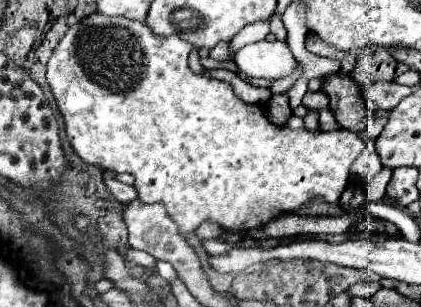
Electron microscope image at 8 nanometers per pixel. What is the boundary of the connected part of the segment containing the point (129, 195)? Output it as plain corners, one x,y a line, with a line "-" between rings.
109,175
105,177
105,185
107,185
107,189
111,191
111,195
113,195
117,201
121,201
123,205
139,199
139,193
137,193
131,185
125,185
125,183
121,183
121,181
113,179
113,177
109,179

